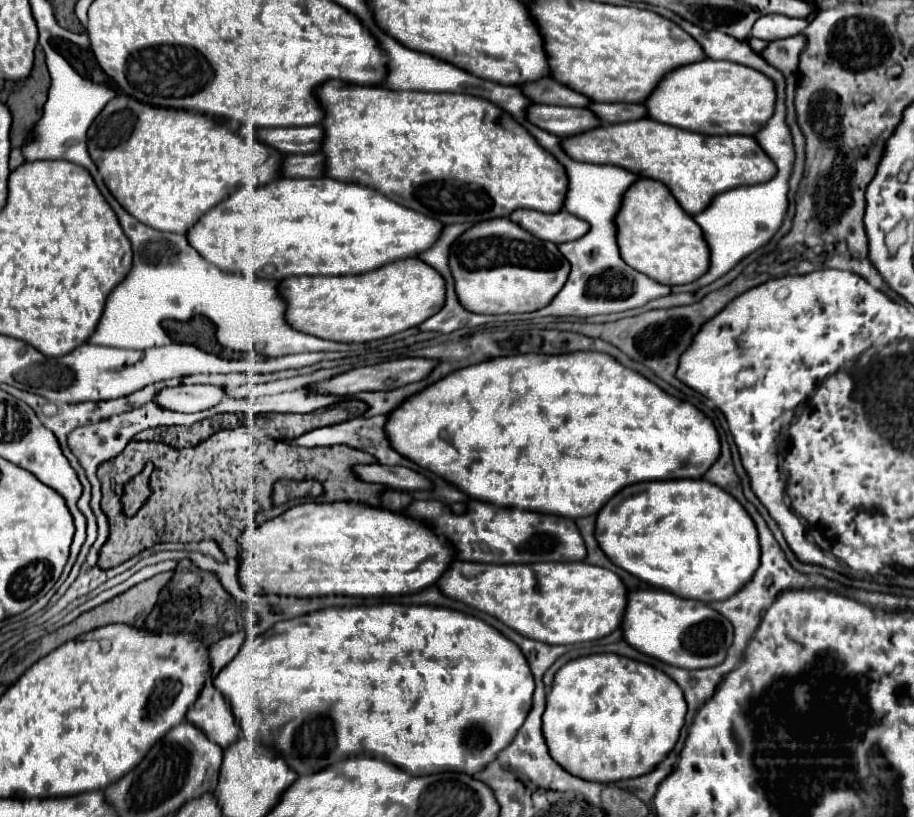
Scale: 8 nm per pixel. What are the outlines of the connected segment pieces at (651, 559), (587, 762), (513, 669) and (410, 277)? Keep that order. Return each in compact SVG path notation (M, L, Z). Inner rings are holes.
M676 479L676 481L646 481L646 483L636 483L636 485L628 485L624 487L618 495L614 495L598 513L596 517L596 541L600 543L602 551L610 557L610 561L620 567L626 569L628 573L636 575L638 579L642 579L648 585L654 585L658 589L666 589L672 591L674 595L684 595L684 599L700 599L700 601L724 601L728 597L732 597L736 591L740 591L740 587L744 587L744 583L748 583L748 579L752 579L752 575L756 573L756 567L760 565L760 543L758 543L758 531L756 525L752 521L752 517L748 515L748 511L724 489L716 487L714 483L708 483L706 479Z
M616 653L568 661L556 673L548 697L542 731L552 759L572 775L600 783L652 771L674 749L686 715L684 693L674 679Z
M376 603L376 605L350 605L350 607L326 607L320 611L312 611L308 615L300 615L296 619L286 619L276 623L272 629L258 637L248 637L238 655L214 677L214 687L228 699L234 709L234 715L240 721L240 727L246 737L258 739L262 745L274 745L282 751L284 759L288 759L290 767L298 771L298 775L310 775L322 771L326 765L332 765L344 757L352 755L372 755L392 765L408 771L410 775L432 775L440 771L466 771L468 775L478 773L486 767L496 755L514 739L516 731L524 723L534 693L534 677L530 673L528 661L516 643L508 643L508 639L484 623L478 617L464 615L460 611L452 611L446 607L432 605L394 605L394 603Z
M418 257L400 259L362 275L288 277L280 281L278 289L288 303L286 319L292 327L342 343L368 343L418 327L424 319L436 315L446 299L444 277Z

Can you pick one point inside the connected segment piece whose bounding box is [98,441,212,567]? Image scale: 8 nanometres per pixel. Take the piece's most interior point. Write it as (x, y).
(177, 475)

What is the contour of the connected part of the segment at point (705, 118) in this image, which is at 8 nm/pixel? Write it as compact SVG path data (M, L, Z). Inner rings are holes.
M706 59L692 67L672 71L672 75L660 83L660 91L644 105L650 119L702 135L756 135L774 115L776 89L772 79L756 69L732 61Z

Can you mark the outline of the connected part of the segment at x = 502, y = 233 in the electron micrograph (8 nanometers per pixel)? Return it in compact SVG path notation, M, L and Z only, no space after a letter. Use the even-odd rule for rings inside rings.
M490 219L470 227L450 251L460 303L474 313L526 313L548 305L564 287L570 263L550 241L542 241L510 219Z

